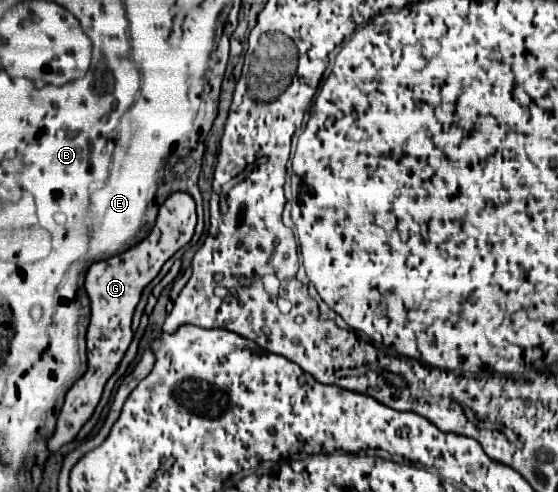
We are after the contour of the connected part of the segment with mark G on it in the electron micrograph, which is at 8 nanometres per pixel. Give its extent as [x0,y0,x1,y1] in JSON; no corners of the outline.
[48,192,196,452]

